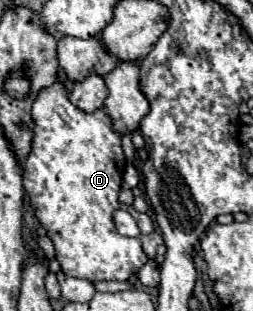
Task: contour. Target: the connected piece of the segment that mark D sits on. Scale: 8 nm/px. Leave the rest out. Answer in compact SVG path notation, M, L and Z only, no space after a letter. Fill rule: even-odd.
M54 82L52 86L42 88L30 112L34 120L34 138L32 138L32 150L28 154L28 160L24 162L24 190L34 206L36 218L46 228L56 248L56 260L60 262L62 272L74 278L90 280L90 282L128 280L132 274L140 270L140 266L146 264L148 256L144 254L142 242L138 238L126 238L116 232L112 222L112 212L118 208L124 208L126 212L130 212L136 218L142 234L150 234L154 226L148 214L136 212L132 206L118 202L122 172L126 166L126 156L120 144L122 134L112 128L112 118L106 114L106 110L100 108L96 112L84 112L76 108L70 102L68 90L62 82Z

